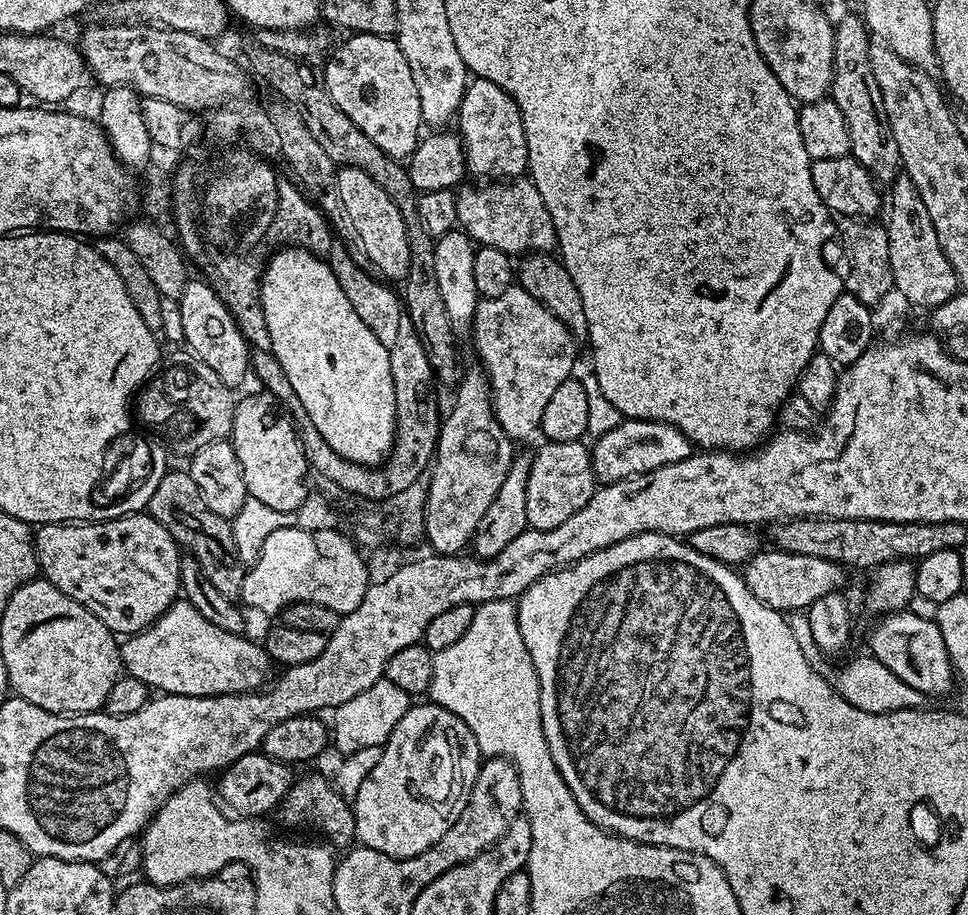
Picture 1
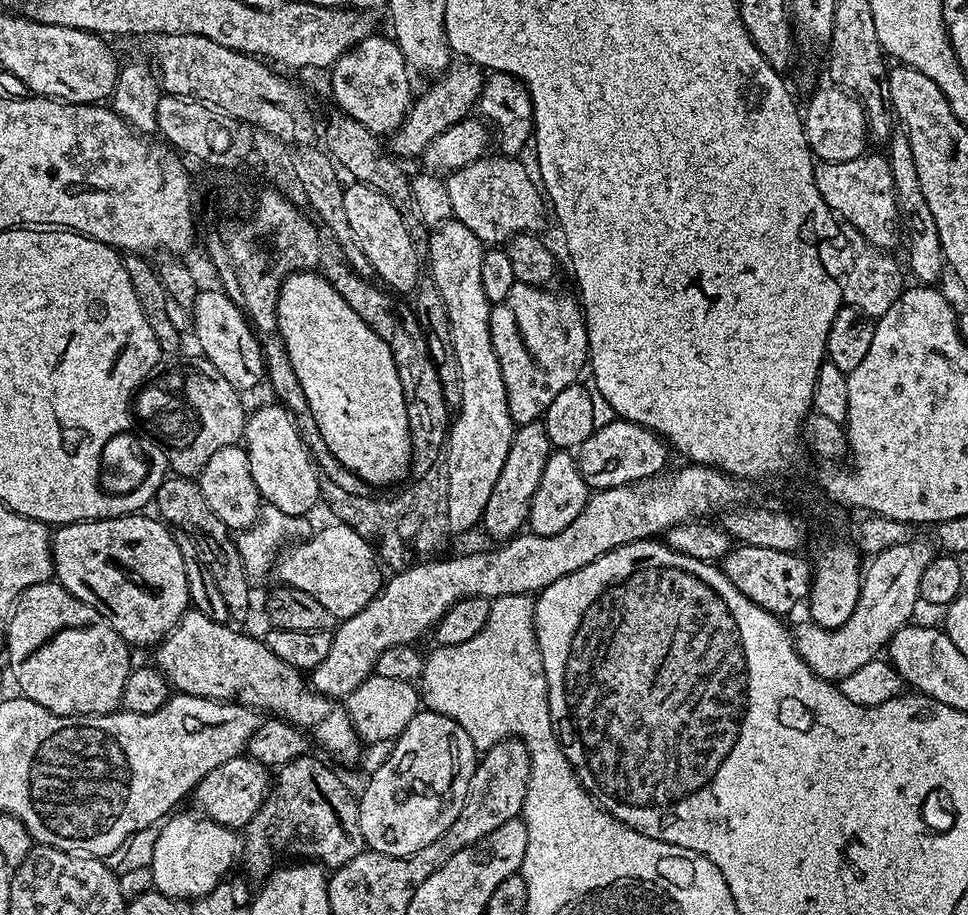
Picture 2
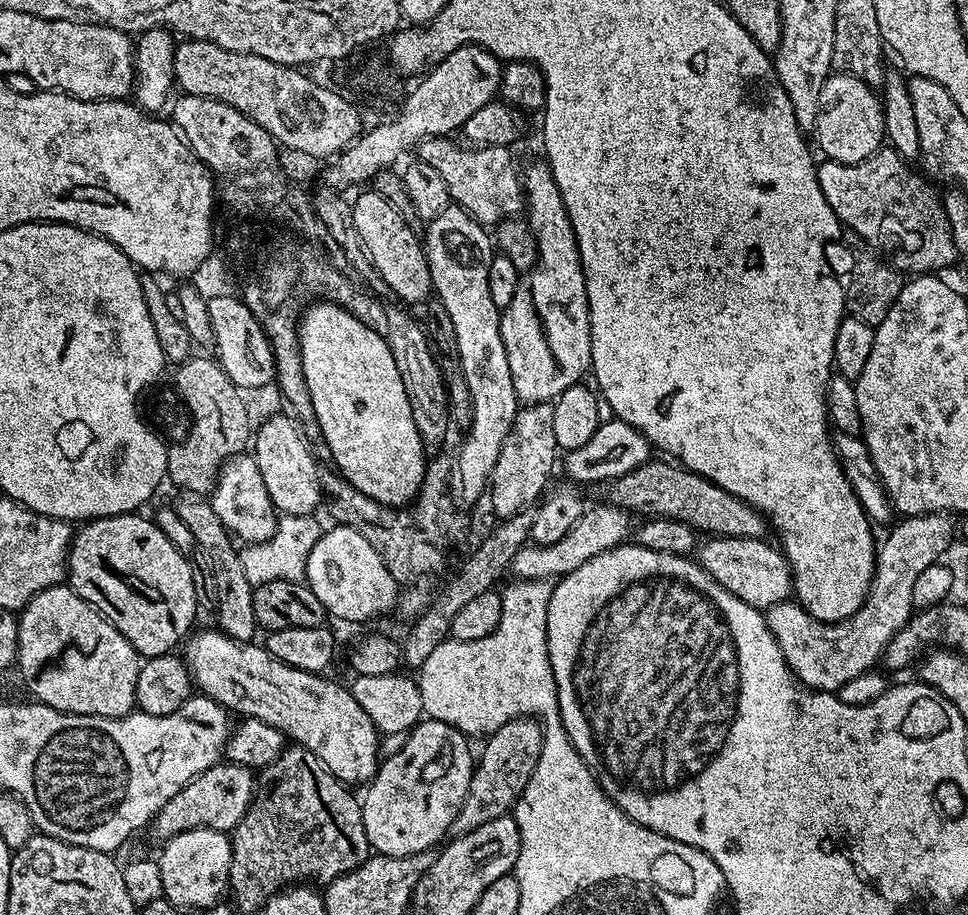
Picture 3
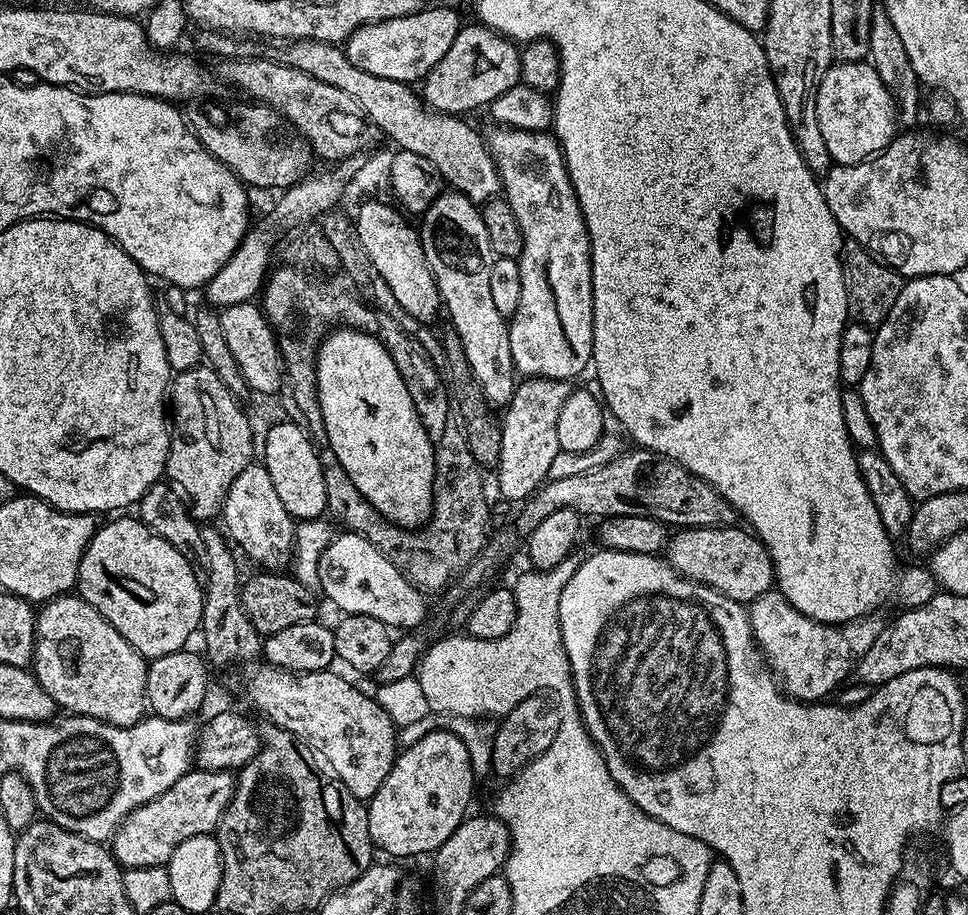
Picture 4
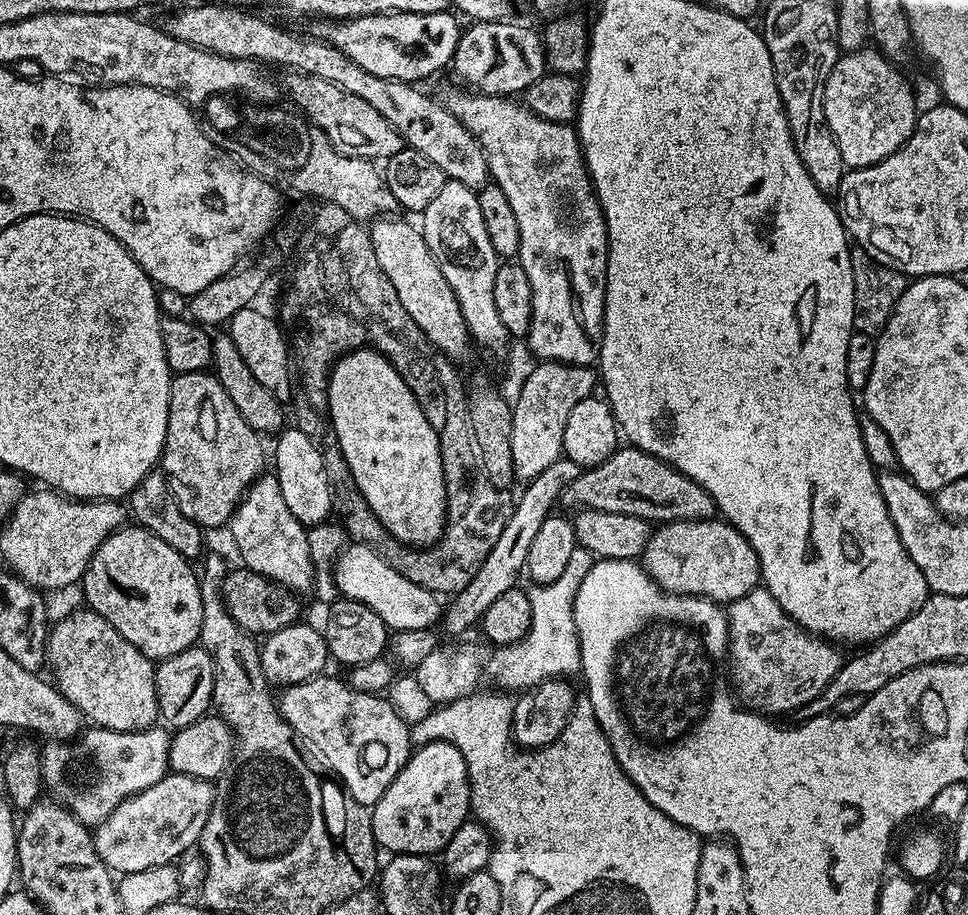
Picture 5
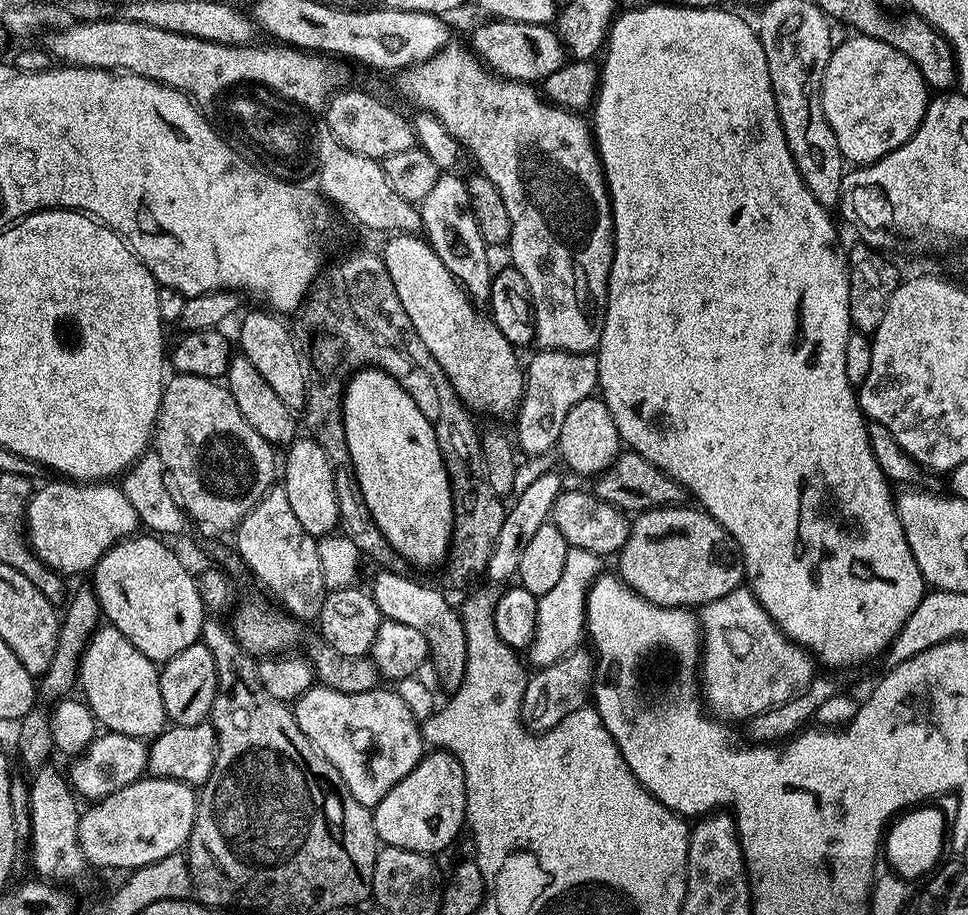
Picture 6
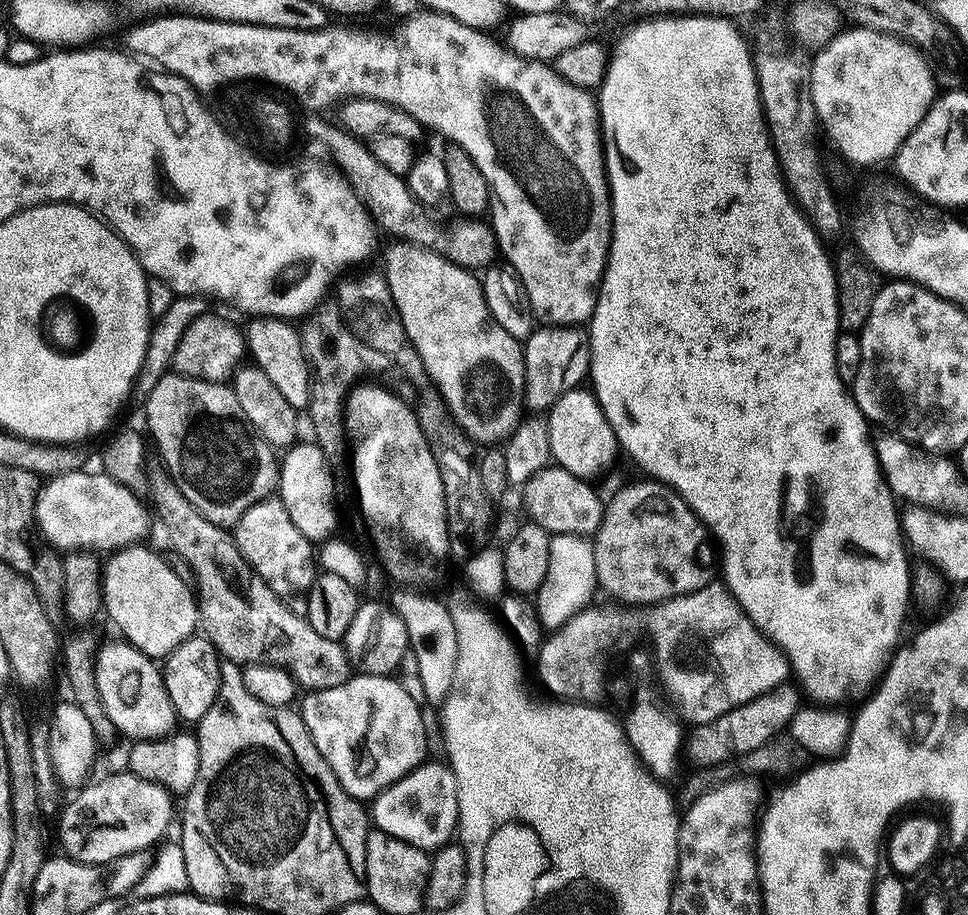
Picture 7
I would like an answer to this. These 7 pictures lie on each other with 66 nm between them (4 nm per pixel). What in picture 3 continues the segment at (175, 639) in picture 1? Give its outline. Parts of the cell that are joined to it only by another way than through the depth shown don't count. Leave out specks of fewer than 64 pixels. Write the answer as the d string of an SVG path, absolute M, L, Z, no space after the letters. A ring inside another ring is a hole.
M211 630L212 632L193 631L187 637L186 643L183 645L182 659L188 666L189 672L192 673L192 679L195 687L199 689L205 696L209 696L211 700L216 701L224 708L228 709L229 713L239 715L244 718L258 718L258 722L266 722L266 726L274 726L274 730L284 733L289 741L295 742L299 747L310 750L324 765L330 770L330 774L334 774L334 778L338 778L345 786L353 786L352 784L367 785L372 777L376 774L376 769L381 763L379 752L379 744L381 740L381 733L377 731L374 722L371 721L370 715L362 710L362 706L358 704L358 699L354 698L351 687L335 684L332 680L327 680L329 677L324 674L317 674L314 672L307 672L306 670L298 670L294 666L286 666L286 662L278 662L278 658L274 658L274 654L270 654L267 648L261 646L256 642L245 642L243 640L231 640L229 636L225 636L219 630Z

